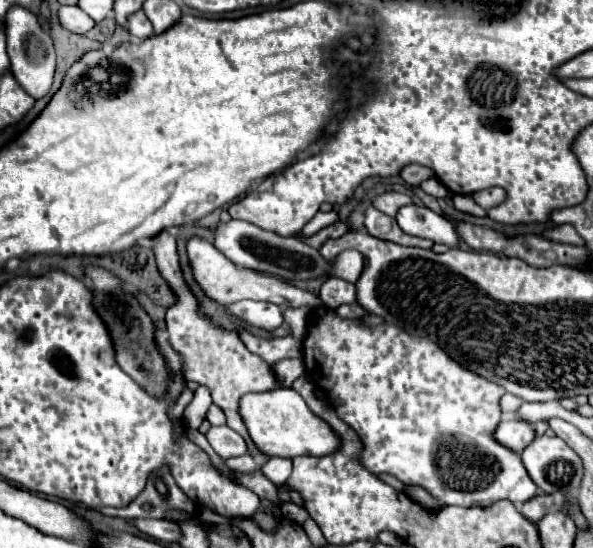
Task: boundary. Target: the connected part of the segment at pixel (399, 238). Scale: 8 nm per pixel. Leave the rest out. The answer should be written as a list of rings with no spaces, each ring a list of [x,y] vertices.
[[[375,208],[365,210],[365,228],[371,236],[377,236],[381,240],[389,240],[389,242],[395,242],[395,244],[401,244],[401,246],[417,246],[417,248],[431,248],[433,246],[431,240],[405,234],[397,226],[395,218],[385,218],[385,214],[381,214]]]

